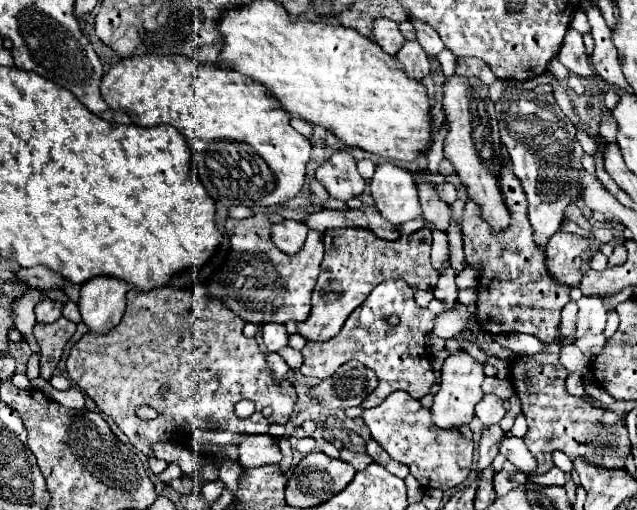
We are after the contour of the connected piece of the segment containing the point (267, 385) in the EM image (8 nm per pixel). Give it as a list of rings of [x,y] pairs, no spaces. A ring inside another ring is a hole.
[[[168,286],[152,288],[148,292],[130,288],[126,302],[128,306],[120,324],[106,334],[86,332],[70,350],[66,368],[80,390],[90,396],[102,412],[116,420],[120,430],[142,454],[152,456],[150,446],[154,442],[184,442],[184,434],[190,434],[192,440],[202,444],[196,454],[202,458],[204,468],[196,476],[192,476],[202,486],[204,482],[218,478],[218,466],[212,460],[216,452],[226,452],[230,458],[238,460],[238,434],[260,434],[268,432],[268,424],[272,422],[288,422],[296,402],[294,386],[274,380],[266,364],[266,354],[260,352],[254,338],[246,338],[242,334],[244,322],[232,310],[224,308],[222,302],[208,298],[208,294],[202,290],[186,292]],[[162,386],[168,388],[166,396],[160,396]],[[244,398],[252,400],[256,404],[256,410],[248,418],[238,418],[234,406]],[[138,406],[156,408],[160,416],[156,420],[140,420],[136,416]]]

